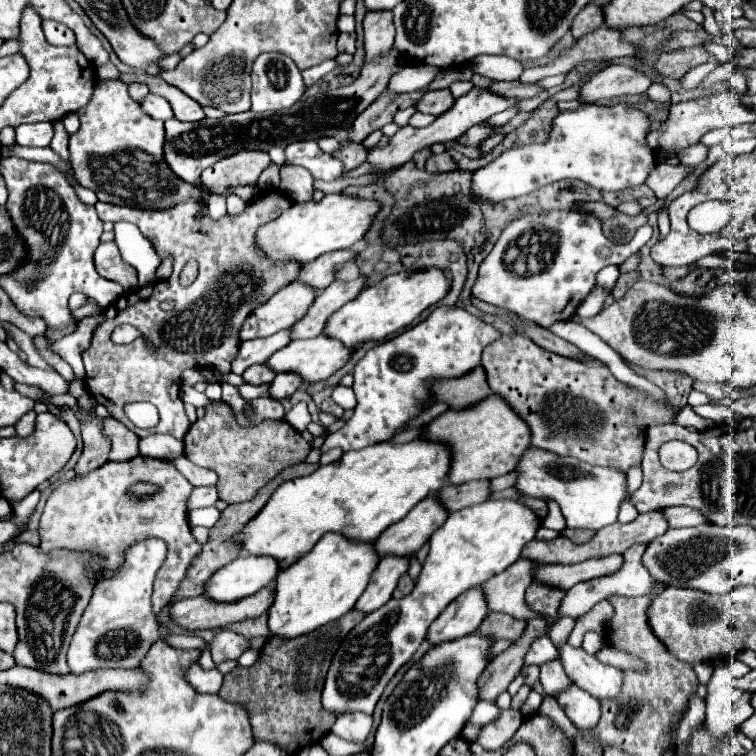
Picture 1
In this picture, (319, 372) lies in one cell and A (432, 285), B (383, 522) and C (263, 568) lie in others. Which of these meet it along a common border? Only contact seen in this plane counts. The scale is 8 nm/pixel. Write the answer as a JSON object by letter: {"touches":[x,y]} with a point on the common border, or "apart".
{"A":{"touches":[338,341]},"B":"apart","C":"apart"}

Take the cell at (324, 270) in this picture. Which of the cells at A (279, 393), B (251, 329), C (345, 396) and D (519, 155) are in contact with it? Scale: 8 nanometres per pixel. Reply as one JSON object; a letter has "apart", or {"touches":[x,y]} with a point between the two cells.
{"A":"apart","B":{"touches":[306,285]},"C":"apart","D":"apart"}

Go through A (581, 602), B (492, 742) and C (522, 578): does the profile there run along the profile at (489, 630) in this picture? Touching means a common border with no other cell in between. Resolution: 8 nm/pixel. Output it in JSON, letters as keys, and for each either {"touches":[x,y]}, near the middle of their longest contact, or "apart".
{"A":"apart","B":"apart","C":{"touches":[508,615]}}

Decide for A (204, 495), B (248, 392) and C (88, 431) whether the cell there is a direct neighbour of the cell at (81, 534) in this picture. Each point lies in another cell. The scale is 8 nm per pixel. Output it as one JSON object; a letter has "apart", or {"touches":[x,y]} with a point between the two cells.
{"A":{"touches":[188,499]},"B":"apart","C":{"touches":[92,469]}}

